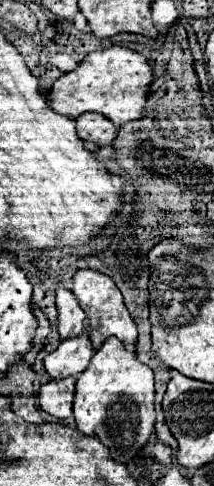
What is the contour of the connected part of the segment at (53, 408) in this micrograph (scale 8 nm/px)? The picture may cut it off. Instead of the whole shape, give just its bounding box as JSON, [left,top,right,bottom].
[38,376,76,418]

